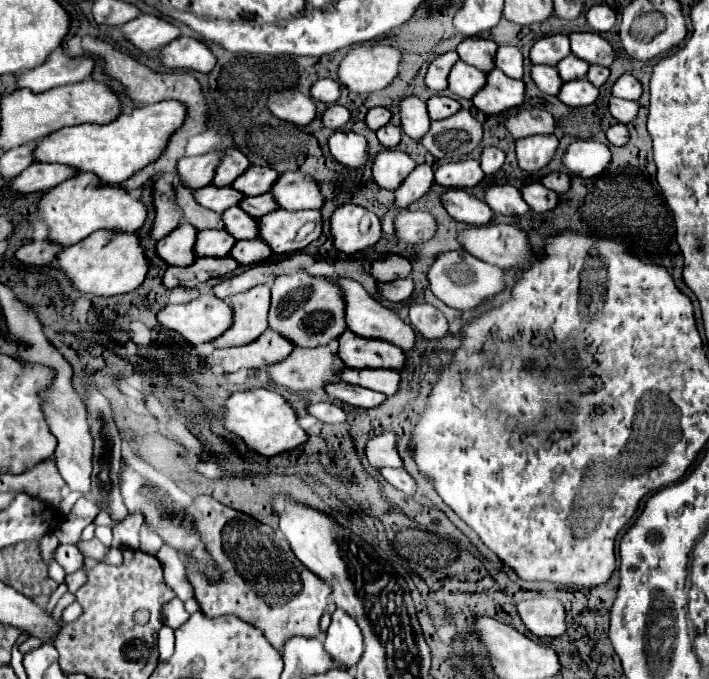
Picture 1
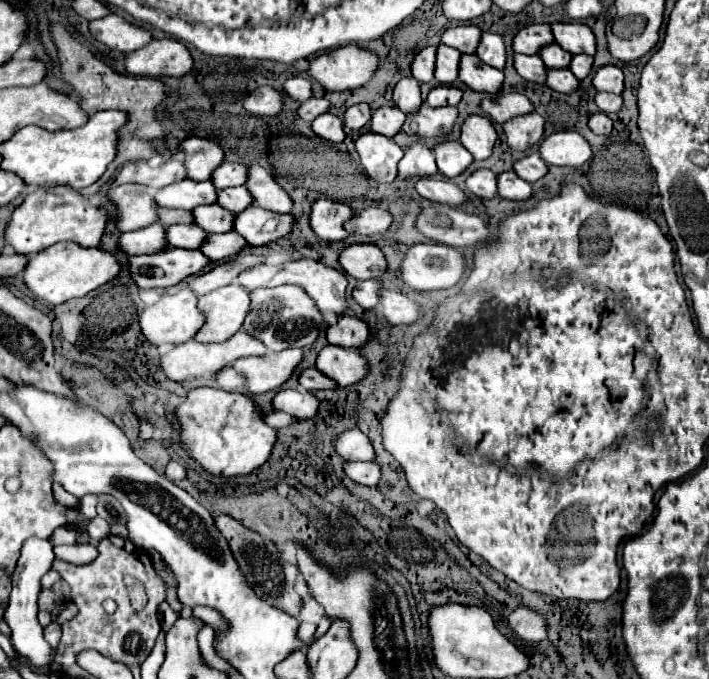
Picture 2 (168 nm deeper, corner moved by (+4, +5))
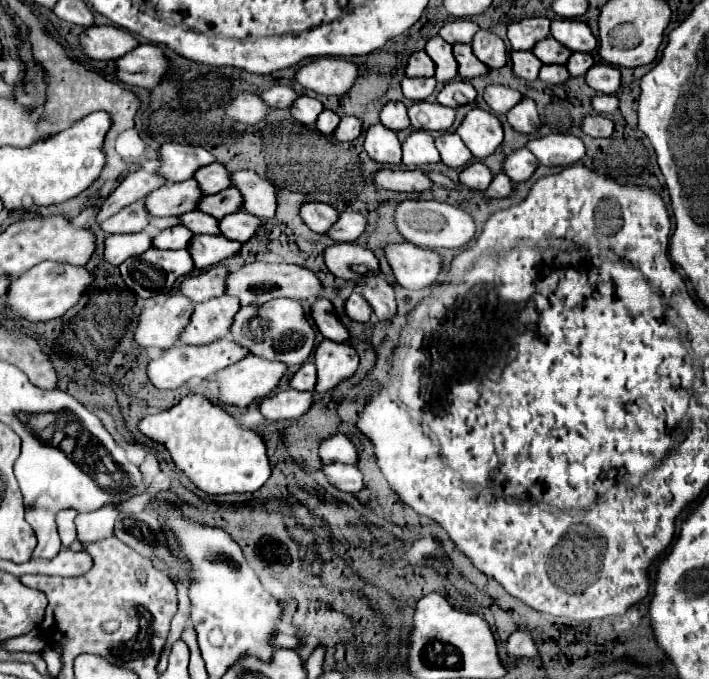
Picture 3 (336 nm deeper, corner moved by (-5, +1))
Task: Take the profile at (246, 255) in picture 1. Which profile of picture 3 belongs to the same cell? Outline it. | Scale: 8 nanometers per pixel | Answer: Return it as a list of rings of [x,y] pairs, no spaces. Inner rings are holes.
[[[194,235],[188,251],[198,269],[208,269],[240,251],[238,241],[230,241],[224,235]]]

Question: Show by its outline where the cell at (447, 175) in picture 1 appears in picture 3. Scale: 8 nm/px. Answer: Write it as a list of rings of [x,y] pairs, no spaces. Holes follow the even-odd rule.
[[[444,133],[436,137],[436,147],[440,151],[442,163],[452,169],[462,169],[472,159],[472,153],[456,133]]]

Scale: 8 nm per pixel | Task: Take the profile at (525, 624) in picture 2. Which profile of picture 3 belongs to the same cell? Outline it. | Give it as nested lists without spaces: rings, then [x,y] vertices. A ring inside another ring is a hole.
[[[528,629],[514,631],[506,641],[506,649],[508,649],[508,655],[512,657],[536,657],[538,655],[538,647]]]

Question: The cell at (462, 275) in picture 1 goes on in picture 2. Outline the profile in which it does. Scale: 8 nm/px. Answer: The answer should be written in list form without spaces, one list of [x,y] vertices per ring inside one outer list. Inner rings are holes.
[[[411,245],[401,261],[401,279],[409,289],[435,291],[453,287],[465,269],[465,257],[447,245]]]

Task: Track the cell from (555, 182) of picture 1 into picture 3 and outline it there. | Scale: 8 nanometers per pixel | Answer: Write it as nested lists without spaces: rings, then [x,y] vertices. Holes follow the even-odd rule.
[[[518,149],[514,151],[506,161],[504,161],[504,173],[514,181],[514,183],[524,183],[532,177],[536,171],[538,161],[528,149]]]

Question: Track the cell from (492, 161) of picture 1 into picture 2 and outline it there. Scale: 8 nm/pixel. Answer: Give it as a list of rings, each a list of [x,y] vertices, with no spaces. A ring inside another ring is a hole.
[[[469,115],[461,125],[459,141],[477,161],[491,157],[495,139],[497,139],[495,127],[485,115]]]

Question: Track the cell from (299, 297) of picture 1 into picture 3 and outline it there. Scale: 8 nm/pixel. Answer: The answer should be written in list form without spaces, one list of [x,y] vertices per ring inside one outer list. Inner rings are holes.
[[[272,299],[264,305],[246,305],[236,313],[236,323],[232,325],[232,341],[240,343],[242,347],[248,347],[252,355],[272,359],[272,361],[282,361],[286,365],[302,365],[314,351],[314,325],[310,315],[306,313],[304,305],[296,299]]]

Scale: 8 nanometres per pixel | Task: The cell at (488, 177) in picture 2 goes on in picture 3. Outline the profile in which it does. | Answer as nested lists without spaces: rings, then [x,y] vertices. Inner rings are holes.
[[[472,163],[470,167],[466,167],[460,173],[460,183],[470,187],[470,189],[474,189],[474,191],[488,189],[492,179],[494,179],[494,175],[490,173],[490,169],[484,163]]]

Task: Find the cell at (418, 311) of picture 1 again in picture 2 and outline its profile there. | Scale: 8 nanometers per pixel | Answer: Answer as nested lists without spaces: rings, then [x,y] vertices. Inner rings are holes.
[[[381,289],[381,299],[379,299],[379,309],[383,313],[383,317],[391,323],[391,325],[401,325],[401,323],[413,323],[421,317],[419,305],[409,299],[405,293],[401,291],[389,291],[389,289]]]

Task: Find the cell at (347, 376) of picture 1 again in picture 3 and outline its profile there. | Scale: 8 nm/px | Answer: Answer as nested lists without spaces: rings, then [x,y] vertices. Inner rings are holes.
[[[324,339],[318,345],[314,357],[318,369],[318,393],[326,393],[338,387],[344,379],[350,379],[358,369],[358,353],[350,343],[332,343]]]

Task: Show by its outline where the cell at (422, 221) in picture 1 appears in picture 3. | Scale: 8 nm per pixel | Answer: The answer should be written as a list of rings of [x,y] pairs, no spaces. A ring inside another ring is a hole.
[[[344,211],[336,221],[336,227],[328,233],[338,243],[354,243],[368,227],[368,219],[356,211]]]

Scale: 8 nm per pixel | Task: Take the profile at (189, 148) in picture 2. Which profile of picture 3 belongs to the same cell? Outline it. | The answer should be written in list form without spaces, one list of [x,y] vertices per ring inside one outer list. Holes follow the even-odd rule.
[[[164,143],[162,149],[160,149],[160,159],[164,161],[164,165],[160,167],[160,175],[172,183],[176,181],[186,181],[186,179],[192,179],[194,173],[200,169],[200,167],[206,167],[210,163],[216,163],[216,157],[206,151],[204,147],[196,147],[196,145],[186,145],[186,143]]]

